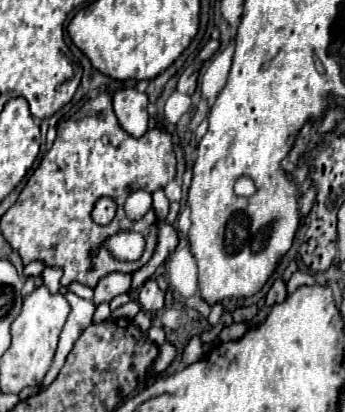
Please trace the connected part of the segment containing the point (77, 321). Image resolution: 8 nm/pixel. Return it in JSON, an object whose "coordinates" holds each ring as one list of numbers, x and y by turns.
{"coordinates":[[70,291,66,293,66,299,68,299,68,303,72,305,72,311,70,311,70,315,68,315,68,321,66,321,62,333,60,333,60,343,58,343,58,349,56,349,56,355,54,355,54,361,52,361,52,367,48,369,46,377,42,379,42,383,32,389,32,393,34,393,34,391,40,391,40,389,44,389,44,387,48,387,48,385,56,379,56,375,58,375,60,367,64,365,64,359,66,359,66,355,70,353,74,341,76,341,78,335,92,323,92,315,94,315,94,309,96,309,92,301,82,299,82,297,78,297,78,295,70,293]]}

